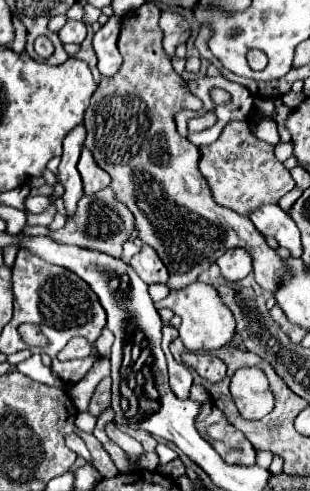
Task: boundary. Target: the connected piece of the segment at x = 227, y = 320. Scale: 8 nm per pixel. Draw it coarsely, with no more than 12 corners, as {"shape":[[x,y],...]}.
{"shape":[[195,281],[154,303],[183,321],[189,351],[227,345],[231,309],[215,287]]}

